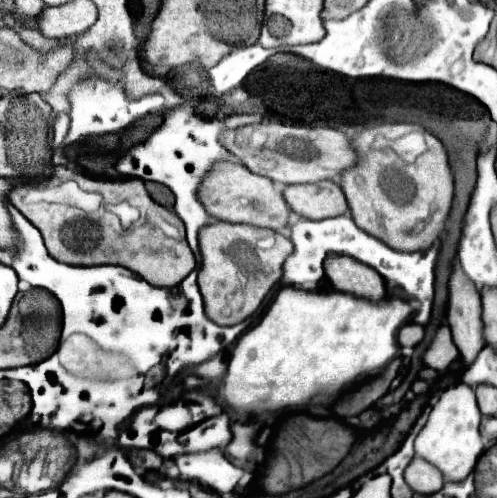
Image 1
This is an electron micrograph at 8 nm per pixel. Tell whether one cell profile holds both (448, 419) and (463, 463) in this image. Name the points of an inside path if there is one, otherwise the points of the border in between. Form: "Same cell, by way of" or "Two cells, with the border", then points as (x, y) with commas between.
Same cell, by way of (454, 442)

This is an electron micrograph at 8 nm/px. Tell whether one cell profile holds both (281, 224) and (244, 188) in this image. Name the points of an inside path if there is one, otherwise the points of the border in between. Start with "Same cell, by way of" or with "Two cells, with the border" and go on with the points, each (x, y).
Same cell, by way of (281, 211)

